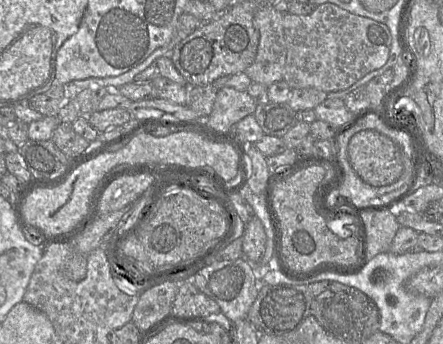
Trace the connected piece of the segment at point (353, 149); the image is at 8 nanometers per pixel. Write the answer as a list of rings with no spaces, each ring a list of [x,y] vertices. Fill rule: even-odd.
[[[362,130],[351,137],[348,159],[357,175],[376,187],[396,182],[403,172],[399,148],[375,130]]]

